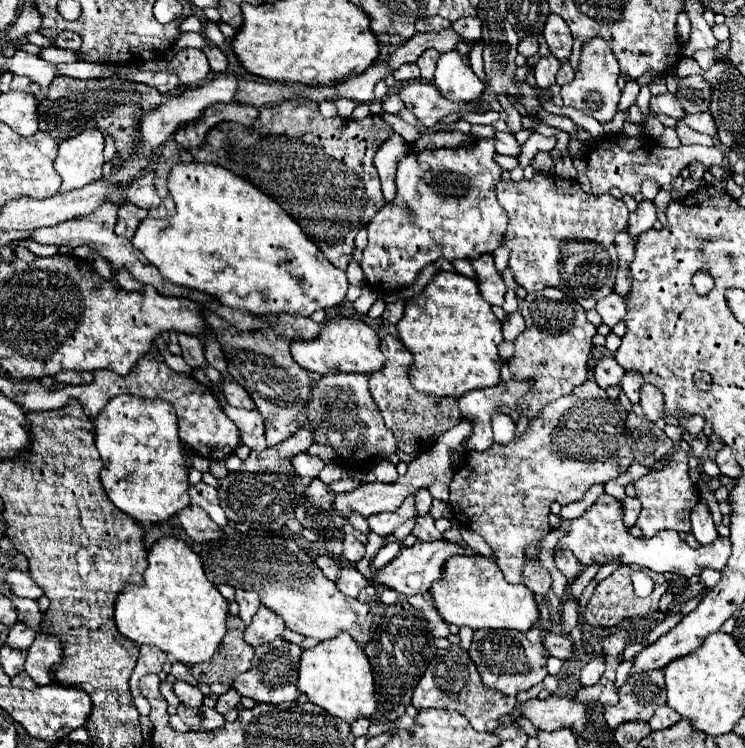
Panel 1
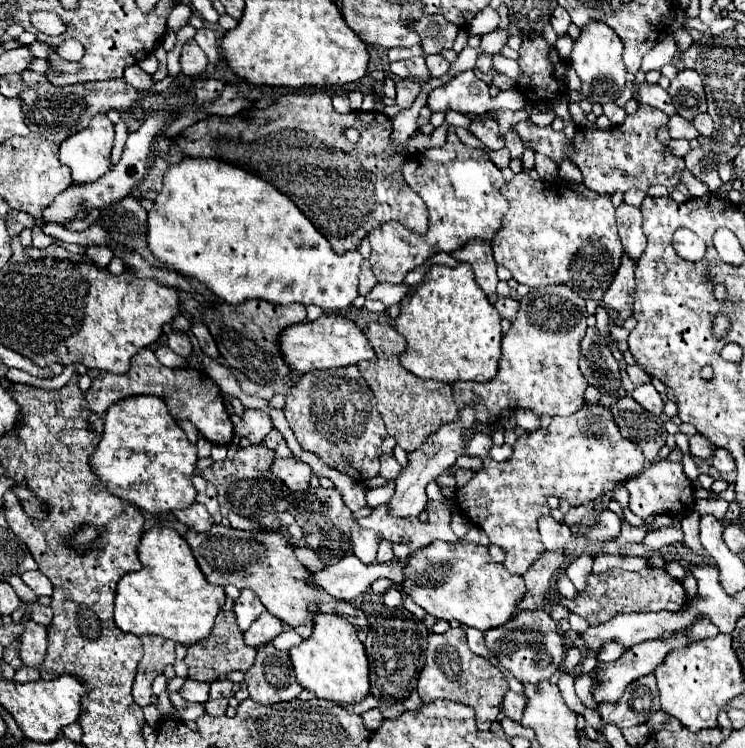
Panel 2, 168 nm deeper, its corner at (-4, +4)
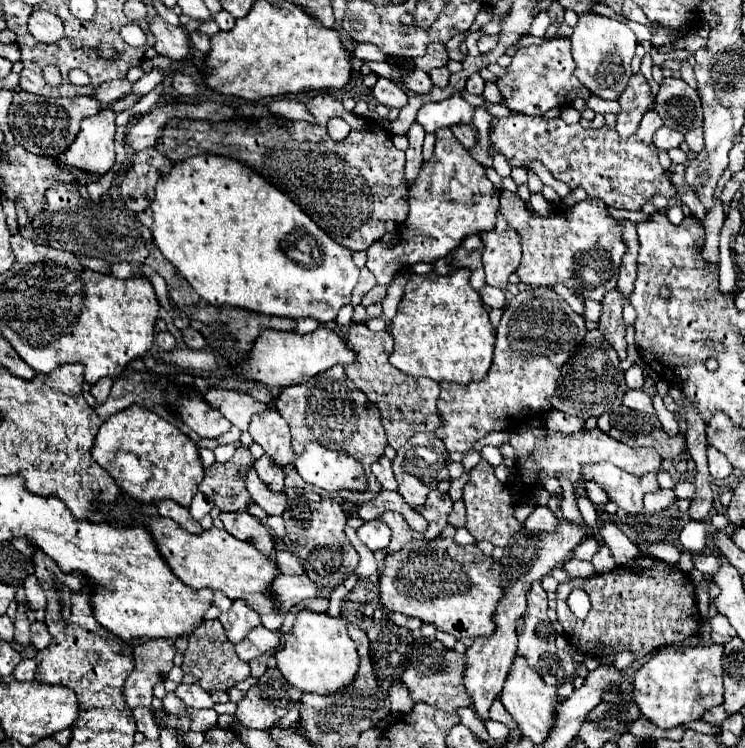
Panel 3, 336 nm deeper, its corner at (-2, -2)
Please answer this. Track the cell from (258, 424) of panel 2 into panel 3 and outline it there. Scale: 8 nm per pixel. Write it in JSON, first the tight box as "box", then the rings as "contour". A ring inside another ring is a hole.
{"box":[251,408,297,466],"contour":[[[275,408],[251,418],[251,436],[277,466],[291,464],[297,458],[291,448],[289,426]]]}

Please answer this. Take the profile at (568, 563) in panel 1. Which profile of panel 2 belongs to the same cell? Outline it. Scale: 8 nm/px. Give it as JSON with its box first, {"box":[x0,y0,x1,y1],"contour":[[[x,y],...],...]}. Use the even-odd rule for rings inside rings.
{"box":[539,516,573,550],"contour":[[[543,516],[539,528],[541,528],[541,540],[545,544],[545,550],[567,550],[569,548],[573,532],[565,524],[555,522],[551,516]]]}

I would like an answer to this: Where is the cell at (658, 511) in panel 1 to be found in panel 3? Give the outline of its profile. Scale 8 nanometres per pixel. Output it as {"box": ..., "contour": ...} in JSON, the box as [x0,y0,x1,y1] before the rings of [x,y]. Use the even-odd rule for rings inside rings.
{"box":[581,462,659,516],"contour":[[[609,462],[587,464],[581,468],[581,476],[589,482],[599,484],[611,502],[623,508],[627,514],[637,516],[643,514],[643,494],[659,490],[655,474],[631,476]]]}

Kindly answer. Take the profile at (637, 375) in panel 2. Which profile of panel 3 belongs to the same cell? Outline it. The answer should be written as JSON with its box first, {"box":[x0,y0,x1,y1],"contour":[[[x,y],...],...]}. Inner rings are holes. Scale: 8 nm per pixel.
{"box":[625,364,643,390],"contour":[[[633,364],[627,372],[625,372],[625,382],[629,388],[633,390],[641,390],[643,388],[643,370],[639,364]]]}

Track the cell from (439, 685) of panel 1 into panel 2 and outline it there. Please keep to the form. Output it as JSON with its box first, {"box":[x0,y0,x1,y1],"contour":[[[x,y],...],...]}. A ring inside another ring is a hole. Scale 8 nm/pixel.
{"box":[417,630,509,730],"contour":[[[449,630],[445,634],[429,634],[427,638],[427,664],[419,676],[417,694],[421,696],[423,704],[433,702],[435,698],[461,702],[465,706],[471,706],[477,714],[477,728],[489,730],[493,720],[497,720],[501,712],[501,700],[505,692],[509,690],[509,684],[501,670],[493,666],[483,656],[477,656],[469,650],[467,638],[463,630]]]}

